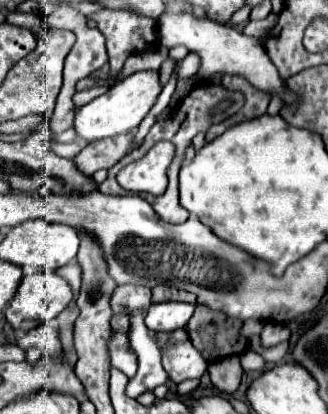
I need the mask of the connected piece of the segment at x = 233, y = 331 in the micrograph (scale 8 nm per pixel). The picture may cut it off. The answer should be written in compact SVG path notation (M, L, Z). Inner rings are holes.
M197 305L193 317L187 323L191 343L211 363L227 355L239 355L247 349L247 339L239 335L239 319L231 319L221 311Z

